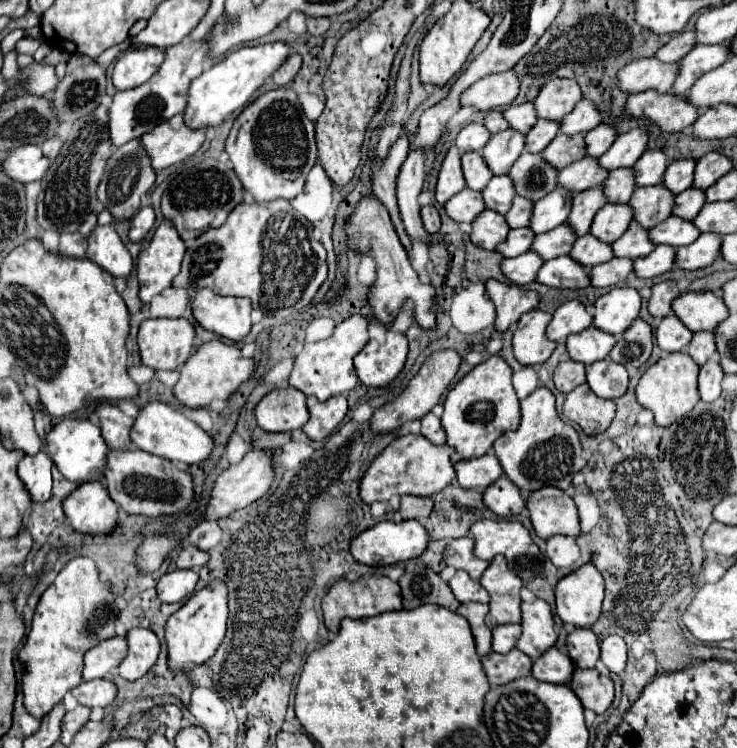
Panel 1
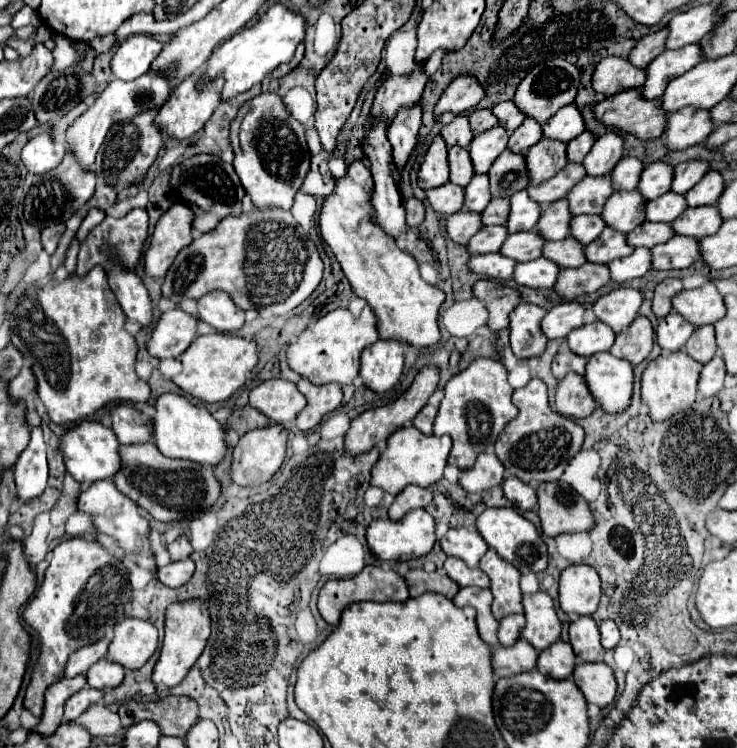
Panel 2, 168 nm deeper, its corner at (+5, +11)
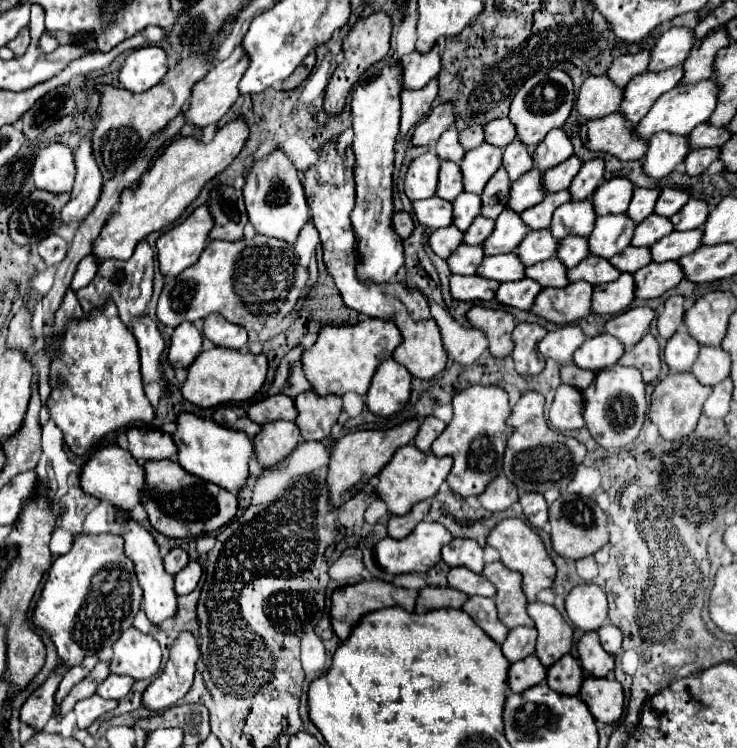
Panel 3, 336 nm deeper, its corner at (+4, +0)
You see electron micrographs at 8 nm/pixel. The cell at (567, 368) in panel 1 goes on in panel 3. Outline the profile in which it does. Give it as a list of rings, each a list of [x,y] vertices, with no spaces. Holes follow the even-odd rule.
[[[572,363],[564,365],[562,371],[560,371],[560,375],[562,375],[562,383],[572,385],[572,387],[578,387],[580,391],[584,391],[584,389],[592,383],[592,379],[594,379],[594,373],[592,373],[592,371],[578,369],[578,367],[572,365]]]

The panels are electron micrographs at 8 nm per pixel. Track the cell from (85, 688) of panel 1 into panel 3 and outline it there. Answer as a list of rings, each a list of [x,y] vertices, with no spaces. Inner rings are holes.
[[[108,675],[108,679],[104,679],[100,683],[96,693],[102,695],[104,699],[122,699],[132,689],[132,683],[134,683],[134,679],[120,677],[120,675]]]

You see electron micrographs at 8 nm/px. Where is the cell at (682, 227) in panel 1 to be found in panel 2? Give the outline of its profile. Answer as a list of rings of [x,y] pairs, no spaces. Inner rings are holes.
[[[645,220],[639,228],[635,228],[635,232],[627,234],[627,242],[635,248],[645,246],[645,248],[653,248],[661,242],[667,242],[675,236],[675,232],[671,232],[671,224],[651,224],[649,220]]]

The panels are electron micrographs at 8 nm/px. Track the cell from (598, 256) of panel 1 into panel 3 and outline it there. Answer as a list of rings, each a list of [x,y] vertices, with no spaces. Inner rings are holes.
[[[546,259],[544,263],[536,263],[532,267],[526,267],[524,275],[536,283],[540,283],[540,287],[548,289],[548,287],[566,287],[568,279],[566,279],[566,267],[556,259]]]

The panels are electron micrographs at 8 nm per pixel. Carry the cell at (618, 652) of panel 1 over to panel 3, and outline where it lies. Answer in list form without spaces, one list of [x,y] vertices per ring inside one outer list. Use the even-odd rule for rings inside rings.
[[[616,625],[600,627],[598,629],[598,637],[600,637],[600,643],[602,643],[604,651],[608,651],[610,655],[618,655],[620,653],[620,647],[622,647],[622,631]]]

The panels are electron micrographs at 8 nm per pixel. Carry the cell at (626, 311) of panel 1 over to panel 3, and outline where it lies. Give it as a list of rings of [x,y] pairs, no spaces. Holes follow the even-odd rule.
[[[632,307],[606,323],[606,331],[622,341],[626,349],[636,345],[648,331],[654,319],[654,311],[650,307]]]

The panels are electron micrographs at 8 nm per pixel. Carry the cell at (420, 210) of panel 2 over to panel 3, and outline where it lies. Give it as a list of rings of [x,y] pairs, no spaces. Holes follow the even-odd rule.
[[[394,213],[392,215],[392,229],[396,231],[396,235],[400,239],[408,239],[412,229],[414,229],[414,223],[412,223],[412,217],[408,213]]]

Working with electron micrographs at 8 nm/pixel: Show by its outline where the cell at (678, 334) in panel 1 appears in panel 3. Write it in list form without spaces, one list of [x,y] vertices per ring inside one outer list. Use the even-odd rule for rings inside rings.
[[[680,327],[672,339],[668,339],[668,345],[664,349],[664,359],[670,367],[670,371],[690,371],[692,363],[696,361],[696,355],[700,351],[700,345],[690,337],[686,327]]]

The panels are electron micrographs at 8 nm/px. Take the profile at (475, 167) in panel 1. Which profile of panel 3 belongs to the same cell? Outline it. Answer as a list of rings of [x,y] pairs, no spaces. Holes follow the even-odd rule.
[[[442,161],[440,173],[438,173],[438,187],[436,187],[436,197],[454,201],[462,193],[462,177],[460,177],[460,167],[450,161]]]

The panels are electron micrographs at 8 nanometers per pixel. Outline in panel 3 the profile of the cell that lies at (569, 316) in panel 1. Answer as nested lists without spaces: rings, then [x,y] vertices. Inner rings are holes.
[[[564,325],[554,331],[548,331],[548,335],[540,341],[538,351],[560,365],[568,363],[574,355],[574,351],[586,341],[586,335],[578,325]]]

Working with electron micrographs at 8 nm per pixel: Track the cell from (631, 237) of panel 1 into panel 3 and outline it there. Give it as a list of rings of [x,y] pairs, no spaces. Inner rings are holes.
[[[586,257],[580,261],[580,265],[568,269],[568,281],[576,283],[576,281],[588,281],[594,287],[596,285],[604,285],[604,283],[612,283],[620,277],[620,273],[606,261],[600,257]]]

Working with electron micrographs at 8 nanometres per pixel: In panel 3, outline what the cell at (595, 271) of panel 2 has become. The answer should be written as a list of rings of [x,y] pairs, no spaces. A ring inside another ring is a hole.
[[[578,281],[564,289],[542,289],[530,311],[554,325],[574,323],[592,313],[592,285]]]

